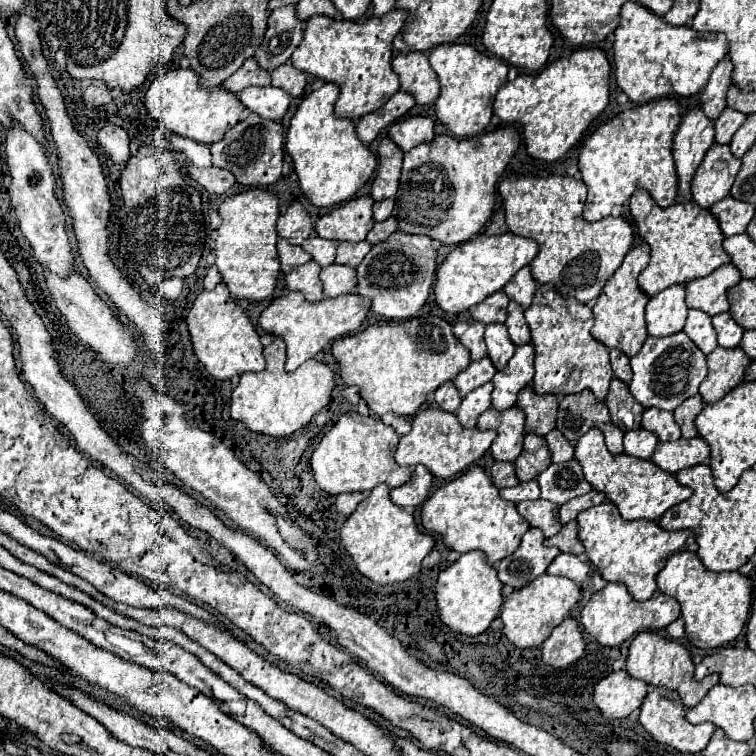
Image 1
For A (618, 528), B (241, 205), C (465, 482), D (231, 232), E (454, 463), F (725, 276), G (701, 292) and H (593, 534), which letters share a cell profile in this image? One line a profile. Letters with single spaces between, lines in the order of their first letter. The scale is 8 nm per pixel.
A H
B D
C
E
F G

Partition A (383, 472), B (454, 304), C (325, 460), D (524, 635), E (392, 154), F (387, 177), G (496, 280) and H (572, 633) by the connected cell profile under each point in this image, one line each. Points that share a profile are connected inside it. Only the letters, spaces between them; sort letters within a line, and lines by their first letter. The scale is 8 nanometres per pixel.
A C
B G
D
E F
H

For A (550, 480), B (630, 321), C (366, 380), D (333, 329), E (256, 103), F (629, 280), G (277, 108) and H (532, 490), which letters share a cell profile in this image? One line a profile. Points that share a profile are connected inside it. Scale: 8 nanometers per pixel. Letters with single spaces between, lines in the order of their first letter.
A
B F
C
D
E G
H

